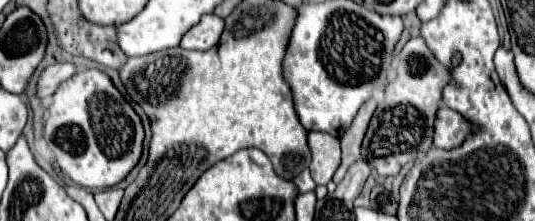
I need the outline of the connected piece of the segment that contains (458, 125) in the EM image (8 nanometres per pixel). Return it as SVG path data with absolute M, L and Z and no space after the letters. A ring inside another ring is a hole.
M441 105L435 115L433 145L441 149L455 149L465 141L465 135L471 131L471 125L453 109Z

